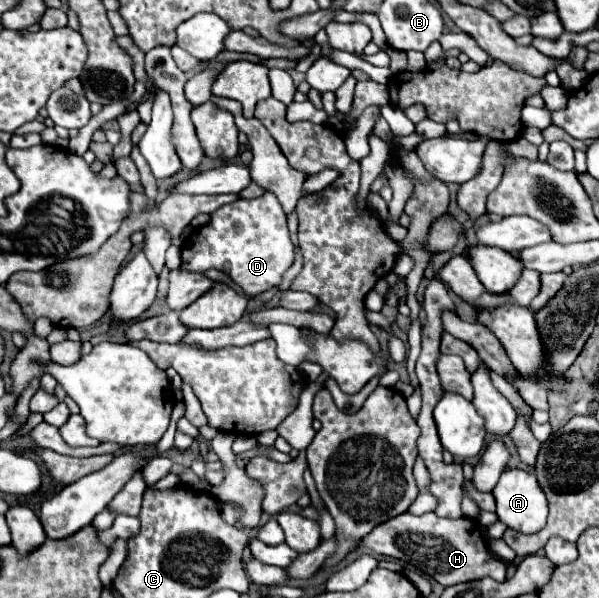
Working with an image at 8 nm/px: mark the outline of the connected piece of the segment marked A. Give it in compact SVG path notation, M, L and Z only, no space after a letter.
M522 469L504 471L498 485L494 487L492 495L496 497L496 507L498 507L496 513L506 527L526 533L526 535L532 535L532 533L538 533L540 529L544 529L546 517L548 517L548 501L544 497L544 491L540 489L534 473L522 471Z

